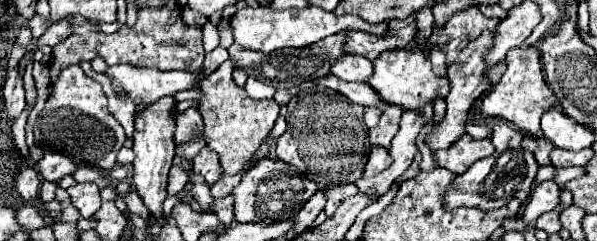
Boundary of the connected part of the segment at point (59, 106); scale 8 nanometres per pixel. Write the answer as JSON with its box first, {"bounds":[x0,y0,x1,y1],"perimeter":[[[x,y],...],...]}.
{"bounds":[33,64,125,171],"perimeter":[[[78,64],[61,71],[53,83],[53,93],[45,109],[37,115],[33,125],[35,141],[47,151],[65,153],[77,165],[99,167],[111,171],[115,167],[115,157],[125,143],[125,131],[121,123],[109,113],[107,97],[95,79],[85,77]]]}

